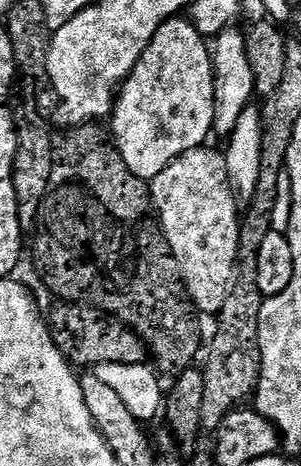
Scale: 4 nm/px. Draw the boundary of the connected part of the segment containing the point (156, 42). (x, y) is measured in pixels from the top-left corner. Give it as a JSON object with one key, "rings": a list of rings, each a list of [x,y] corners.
{"rings":[[[187,18],[167,20],[158,30],[158,34],[154,34],[150,46],[146,46],[142,58],[138,58],[134,70],[119,89],[112,109],[110,132],[114,137],[116,149],[122,154],[122,162],[130,166],[135,176],[151,182],[155,176],[162,174],[162,170],[166,170],[166,166],[170,166],[170,162],[201,147],[207,141],[204,139],[213,135],[215,116],[212,53],[205,37],[200,36]]]}

